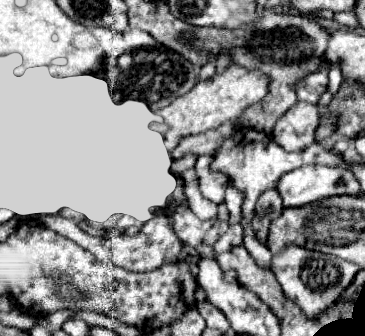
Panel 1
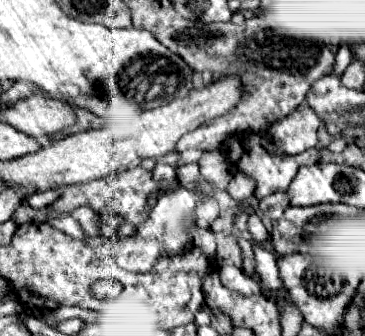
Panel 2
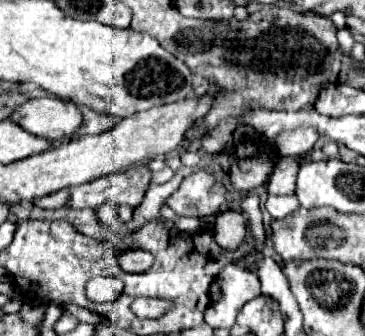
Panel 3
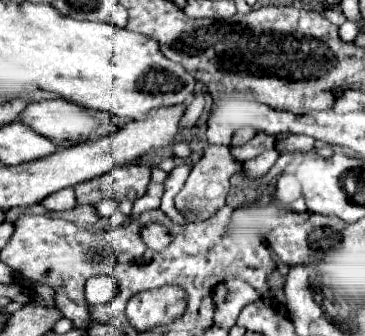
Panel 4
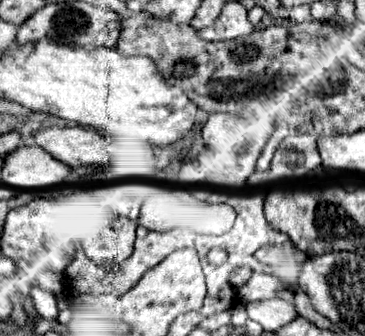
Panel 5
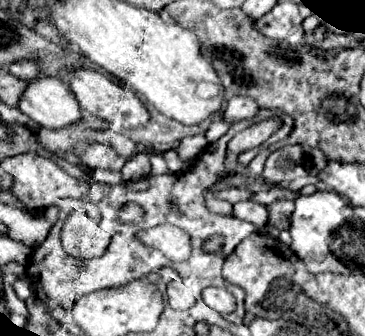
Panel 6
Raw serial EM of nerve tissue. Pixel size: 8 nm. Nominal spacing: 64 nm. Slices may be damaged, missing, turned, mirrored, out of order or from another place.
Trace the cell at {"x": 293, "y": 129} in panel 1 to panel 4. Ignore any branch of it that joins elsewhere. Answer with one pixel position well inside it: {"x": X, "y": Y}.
{"x": 295, "y": 144}

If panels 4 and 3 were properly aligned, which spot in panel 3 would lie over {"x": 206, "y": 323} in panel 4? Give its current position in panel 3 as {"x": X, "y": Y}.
{"x": 206, "y": 323}

